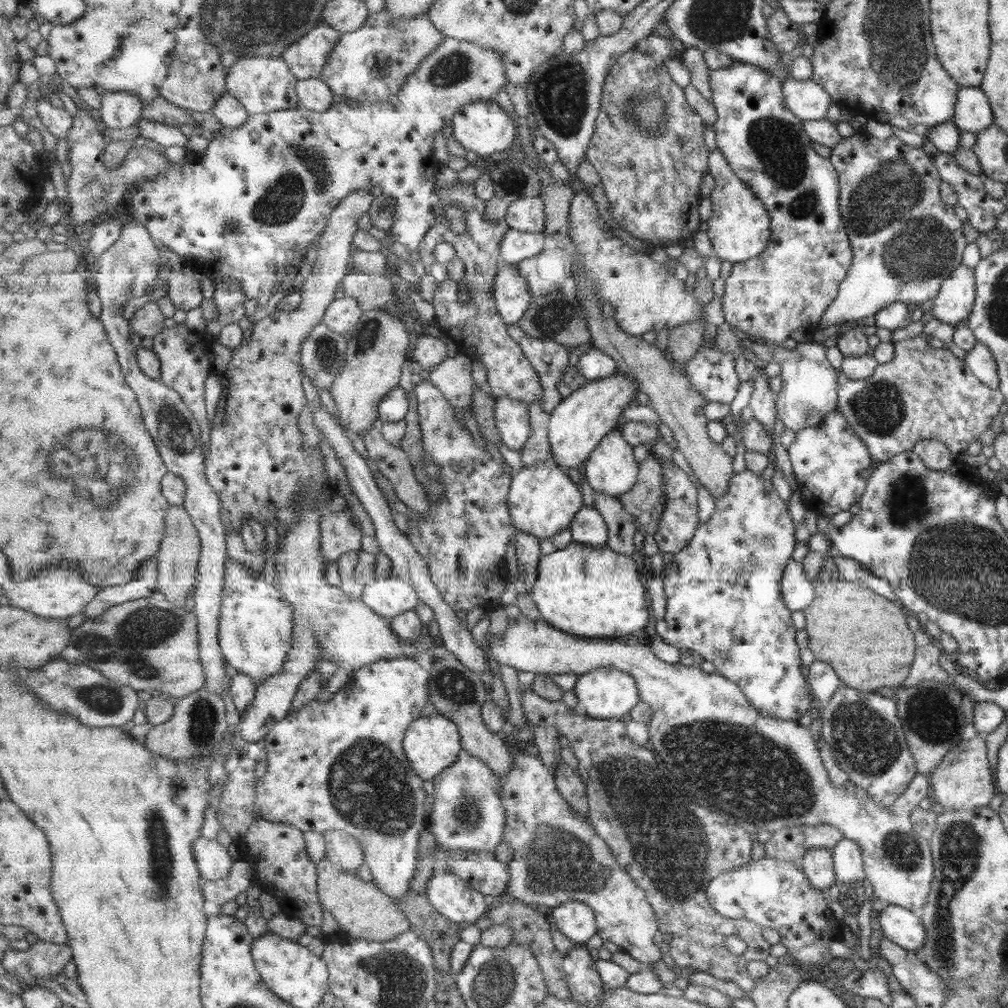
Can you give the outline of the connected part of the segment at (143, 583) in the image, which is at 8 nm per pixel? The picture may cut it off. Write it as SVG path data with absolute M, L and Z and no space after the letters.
M154 556L140 568L140 573L133 582L116 587L104 587L98 592L96 599L120 605L124 602L158 595L158 578L158 558Z

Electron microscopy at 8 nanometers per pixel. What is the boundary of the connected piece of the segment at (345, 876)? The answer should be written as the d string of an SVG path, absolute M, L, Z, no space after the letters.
M327 855L316 865L319 900L339 924L339 933L369 941L387 942L411 930L412 924L405 912L377 883L361 880L357 874L347 873Z

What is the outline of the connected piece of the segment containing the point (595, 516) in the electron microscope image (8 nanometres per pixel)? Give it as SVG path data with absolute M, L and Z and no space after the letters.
M590 501L575 515L570 531L575 542L599 548L608 544L610 531L603 515Z

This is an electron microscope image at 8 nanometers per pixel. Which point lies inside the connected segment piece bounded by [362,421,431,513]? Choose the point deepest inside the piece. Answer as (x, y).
(393, 462)

